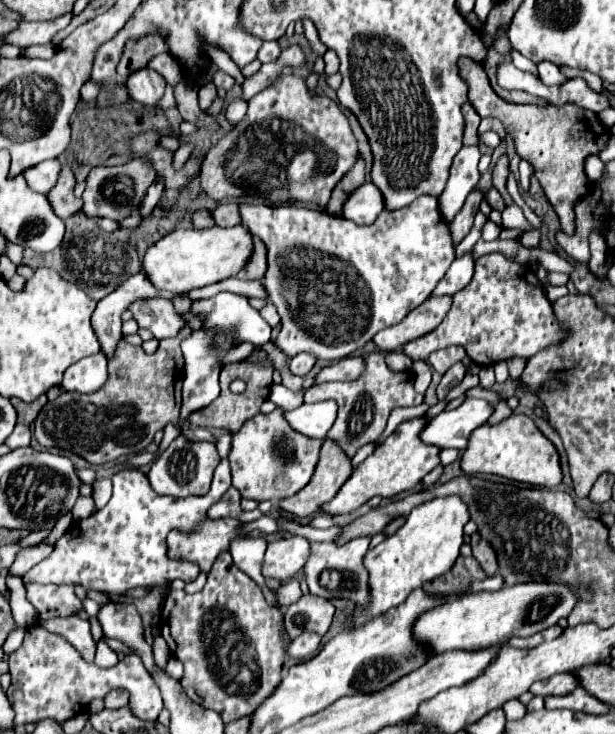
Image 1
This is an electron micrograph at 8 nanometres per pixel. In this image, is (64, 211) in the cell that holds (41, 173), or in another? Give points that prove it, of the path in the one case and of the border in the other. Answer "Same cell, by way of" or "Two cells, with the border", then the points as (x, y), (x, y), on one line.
Two cells, with the border (47, 195), (48, 192), (56, 185), (57, 177), (60, 173), (61, 165), (63, 163)

